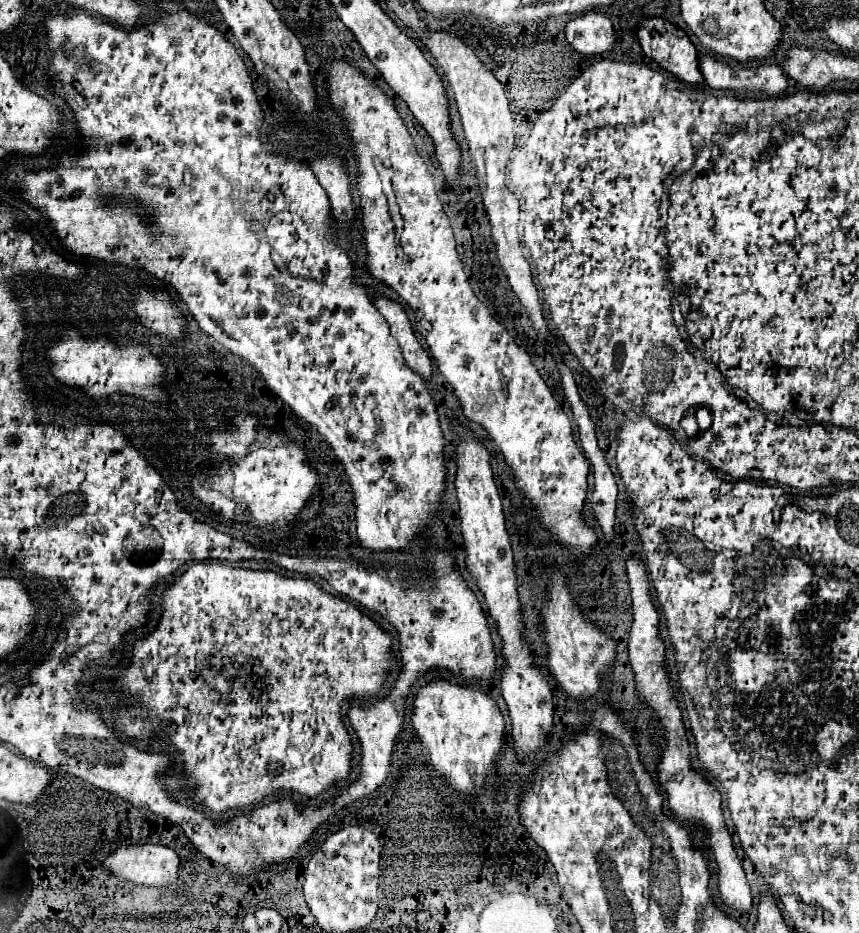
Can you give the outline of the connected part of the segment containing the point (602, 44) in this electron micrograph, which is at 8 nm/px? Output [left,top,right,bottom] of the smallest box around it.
[564,11,618,57]

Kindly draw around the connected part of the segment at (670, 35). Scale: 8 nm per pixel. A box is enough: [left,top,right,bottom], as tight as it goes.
[638,17,704,85]

